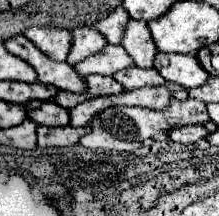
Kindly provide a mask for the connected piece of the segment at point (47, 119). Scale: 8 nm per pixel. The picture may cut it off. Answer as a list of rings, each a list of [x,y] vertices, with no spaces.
[[[29,101],[25,109],[27,109],[27,117],[39,125],[69,125],[69,111],[65,111],[53,101],[47,103]]]

